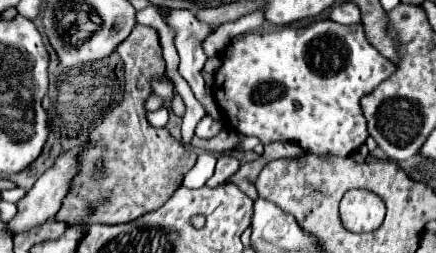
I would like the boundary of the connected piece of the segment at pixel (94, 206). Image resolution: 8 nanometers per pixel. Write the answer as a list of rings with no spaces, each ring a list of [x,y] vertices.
[[[135,25],[117,53],[125,61],[125,97],[103,123],[87,137],[87,149],[81,153],[79,173],[71,179],[69,193],[63,199],[57,221],[65,223],[105,223],[121,225],[157,211],[181,185],[185,173],[195,165],[197,153],[177,141],[165,127],[153,127],[147,121],[145,101],[153,93],[153,81],[165,73],[157,31]]]

